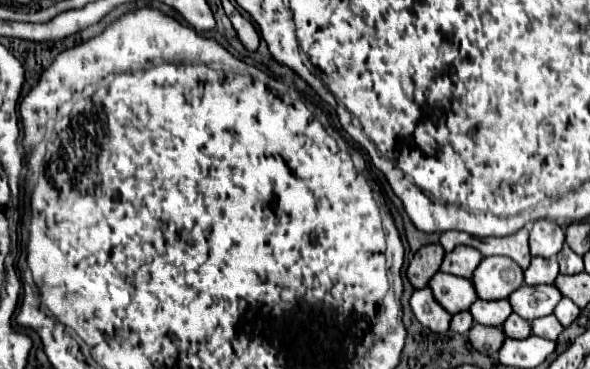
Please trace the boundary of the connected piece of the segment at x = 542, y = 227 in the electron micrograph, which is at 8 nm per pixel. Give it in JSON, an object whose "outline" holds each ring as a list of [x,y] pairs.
{"outline":[[[536,220],[530,230],[530,252],[532,256],[552,258],[564,246],[564,230],[554,220]]]}

